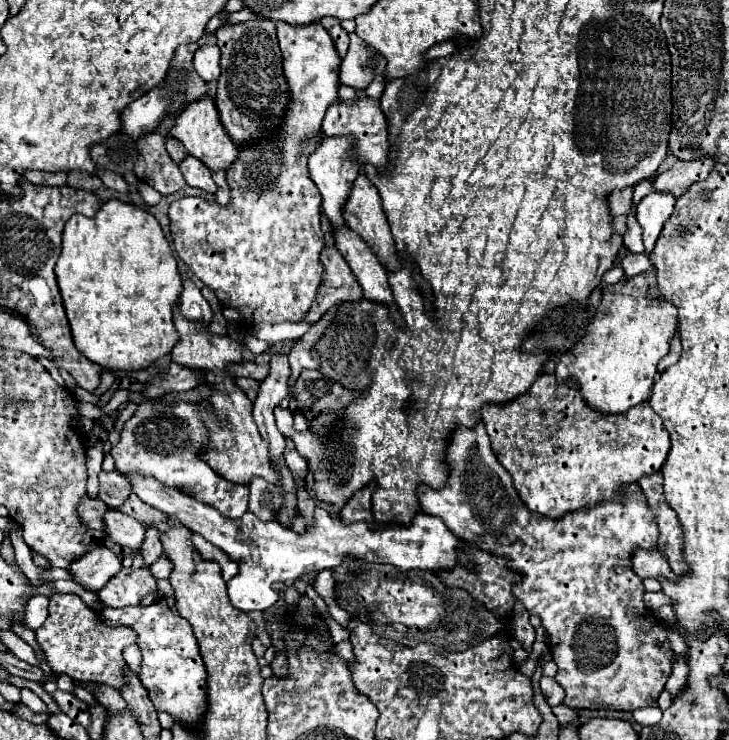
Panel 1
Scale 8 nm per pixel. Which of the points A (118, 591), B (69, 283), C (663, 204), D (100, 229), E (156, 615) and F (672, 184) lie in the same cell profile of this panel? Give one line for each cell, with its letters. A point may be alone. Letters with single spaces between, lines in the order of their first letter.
A
B D
C
E
F

